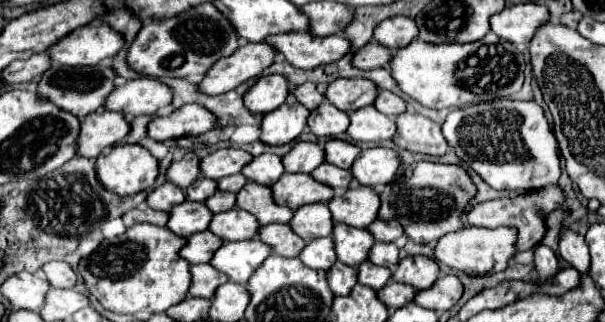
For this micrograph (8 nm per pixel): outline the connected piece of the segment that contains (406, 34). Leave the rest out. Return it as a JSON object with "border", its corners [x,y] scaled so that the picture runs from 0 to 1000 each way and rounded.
{"border":[[[643,56],[630,68],[630,81],[623,81],[617,118],[643,155],[660,155],[663,143],[676,143],[676,130],[689,118],[689,106],[689,75],[679,56]]]}

